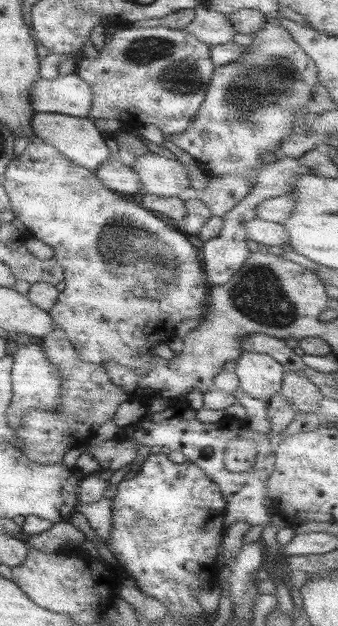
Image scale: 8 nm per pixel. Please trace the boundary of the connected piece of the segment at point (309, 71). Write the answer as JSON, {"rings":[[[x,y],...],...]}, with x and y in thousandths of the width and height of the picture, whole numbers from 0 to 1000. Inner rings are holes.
{"rings":[[[796,32],[760,51],[749,53],[749,67],[743,72],[728,73],[728,85],[722,85],[701,97],[686,97],[672,104],[636,109],[624,131],[612,139],[612,149],[583,184],[571,195],[559,196],[559,203],[541,212],[521,217],[503,217],[494,222],[553,241],[568,248],[571,254],[618,276],[621,283],[642,283],[678,278],[707,278],[749,288],[754,292],[754,280],[760,280],[763,257],[778,246],[825,246],[820,241],[828,225],[852,217],[852,212],[867,211],[864,203],[882,184],[923,163],[923,152],[932,139],[944,136],[941,117],[932,99],[896,81],[896,77],[852,54],[852,50],[837,43],[825,32]]]}

